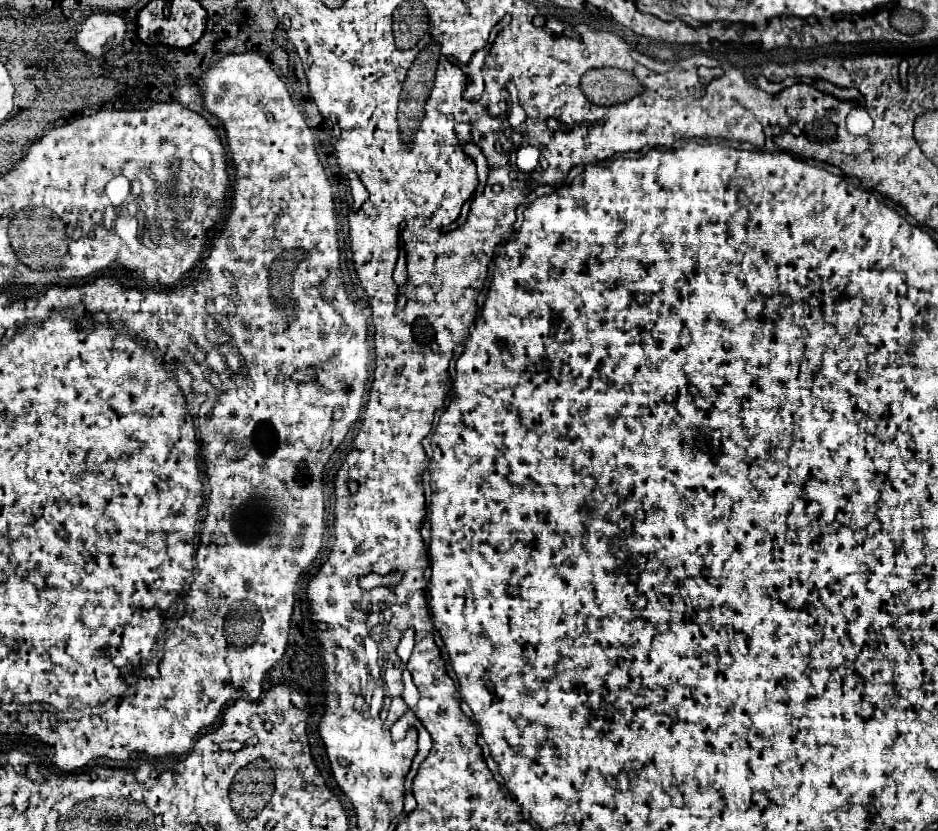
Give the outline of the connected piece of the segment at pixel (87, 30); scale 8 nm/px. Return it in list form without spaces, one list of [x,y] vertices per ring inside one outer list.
[[[94,12],[90,14],[78,34],[76,44],[80,50],[100,56],[106,50],[118,46],[126,36],[126,20],[116,12]]]

